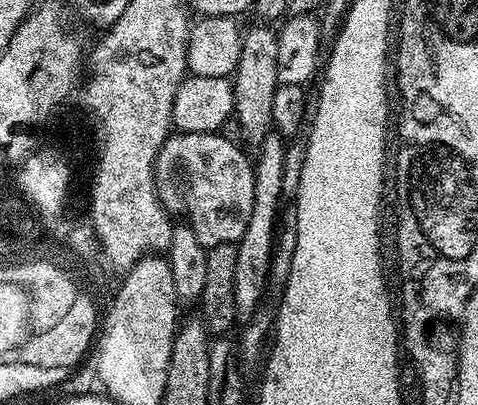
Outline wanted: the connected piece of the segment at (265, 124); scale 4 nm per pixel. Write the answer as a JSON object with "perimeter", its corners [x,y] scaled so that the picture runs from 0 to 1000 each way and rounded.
{"perimeter":[[[531,57],[515,64],[508,81],[504,146],[487,183],[492,215],[490,296],[498,299],[508,326],[506,346],[519,348],[525,363],[540,363],[571,311],[571,235],[586,210],[579,195],[579,96],[582,79],[565,59]]]}

